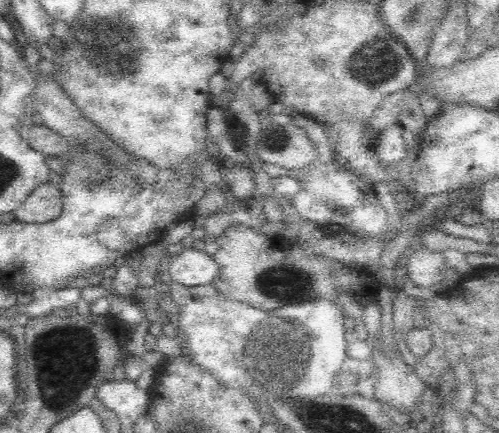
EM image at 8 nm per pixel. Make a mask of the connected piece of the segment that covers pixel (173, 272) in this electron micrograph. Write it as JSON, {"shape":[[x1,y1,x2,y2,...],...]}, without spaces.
{"shape":[[190,247,180,255,172,257,168,265,168,281,180,283,186,289,196,285,210,285,212,279,220,273,218,265,214,263,214,257,208,257,204,251,196,251]]}

